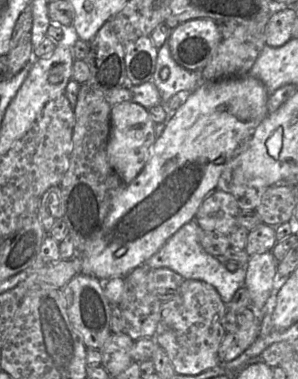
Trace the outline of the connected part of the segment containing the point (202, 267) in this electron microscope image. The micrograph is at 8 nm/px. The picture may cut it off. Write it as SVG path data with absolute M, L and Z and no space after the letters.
M194 220L184 224L144 265L150 269L165 267L185 279L206 282L212 285L218 291L222 301L228 304L235 292L244 287L247 266L240 266L235 272L228 271L219 258L208 254L202 248L199 239L199 228L200 226Z

